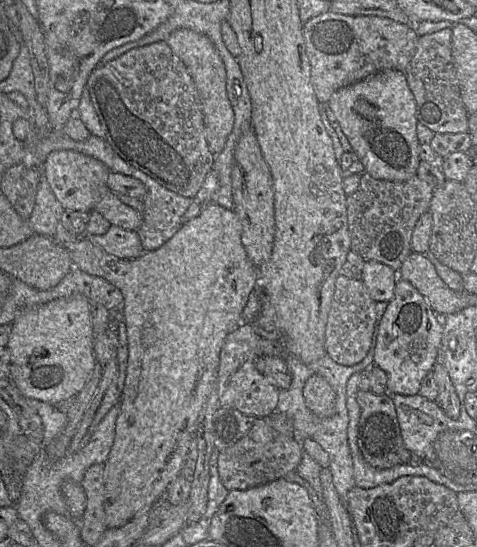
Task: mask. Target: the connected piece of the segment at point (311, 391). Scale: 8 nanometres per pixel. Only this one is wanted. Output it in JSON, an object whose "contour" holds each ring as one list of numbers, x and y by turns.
{"contour":[[317,374,311,375,303,388,307,408,320,418,327,418,336,412,336,395,329,383]]}

